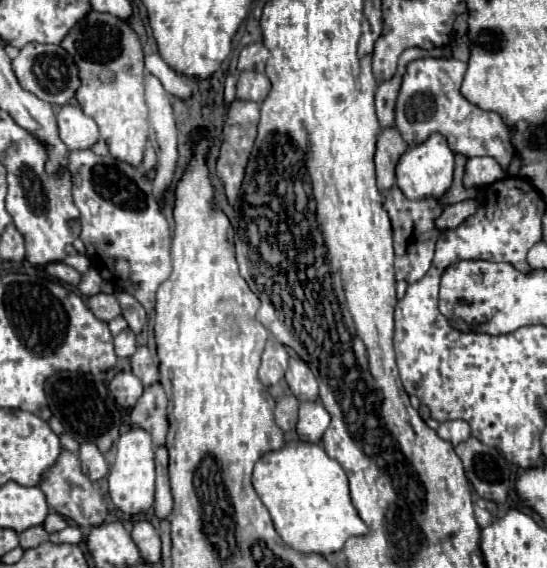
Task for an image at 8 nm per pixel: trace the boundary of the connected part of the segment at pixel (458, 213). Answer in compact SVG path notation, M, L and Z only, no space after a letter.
M461 201L461 203L455 203L455 205L447 205L447 207L443 209L443 213L437 217L435 227L441 229L441 231L455 229L455 227L459 227L469 215L473 215L475 209L477 209L477 201Z

